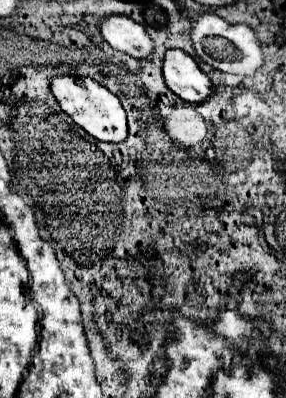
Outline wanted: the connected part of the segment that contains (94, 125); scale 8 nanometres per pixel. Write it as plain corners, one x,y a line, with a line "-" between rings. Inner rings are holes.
59,76
53,78
51,90
59,102
59,106
77,122
87,134
101,142
123,142
127,138
127,118
119,98
109,92
105,86
93,82
91,78
73,78
73,76

